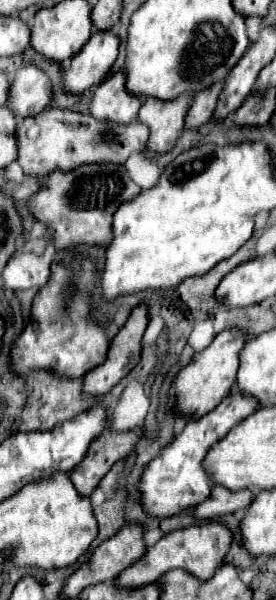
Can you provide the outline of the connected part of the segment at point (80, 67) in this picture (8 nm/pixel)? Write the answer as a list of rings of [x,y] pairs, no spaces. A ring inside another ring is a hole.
[[[104,30],[104,32],[94,32],[88,40],[88,44],[72,58],[66,76],[64,76],[64,90],[70,94],[82,94],[84,90],[98,86],[112,64],[118,58],[120,48],[120,36]]]

